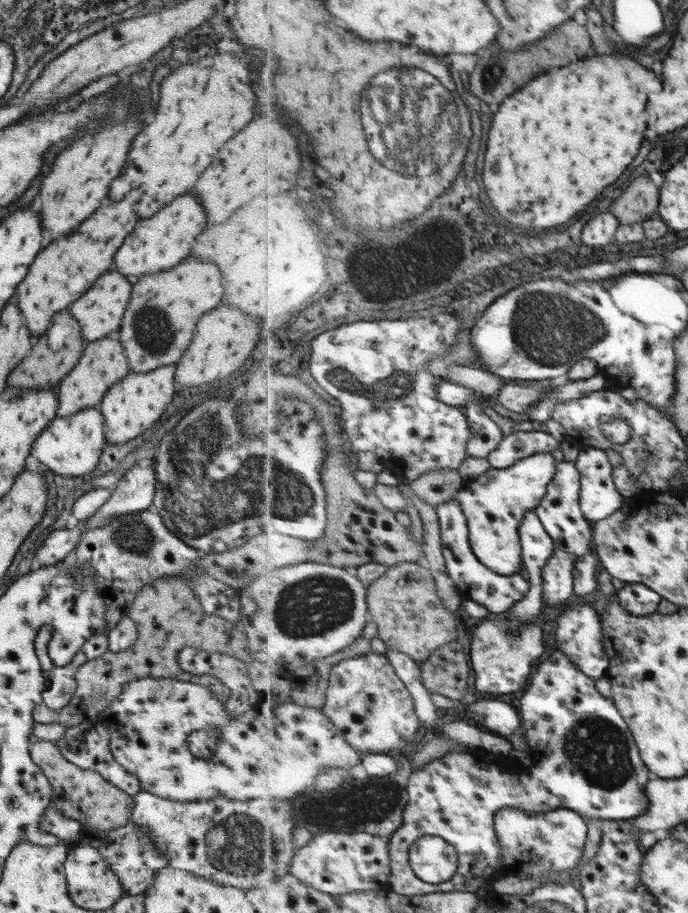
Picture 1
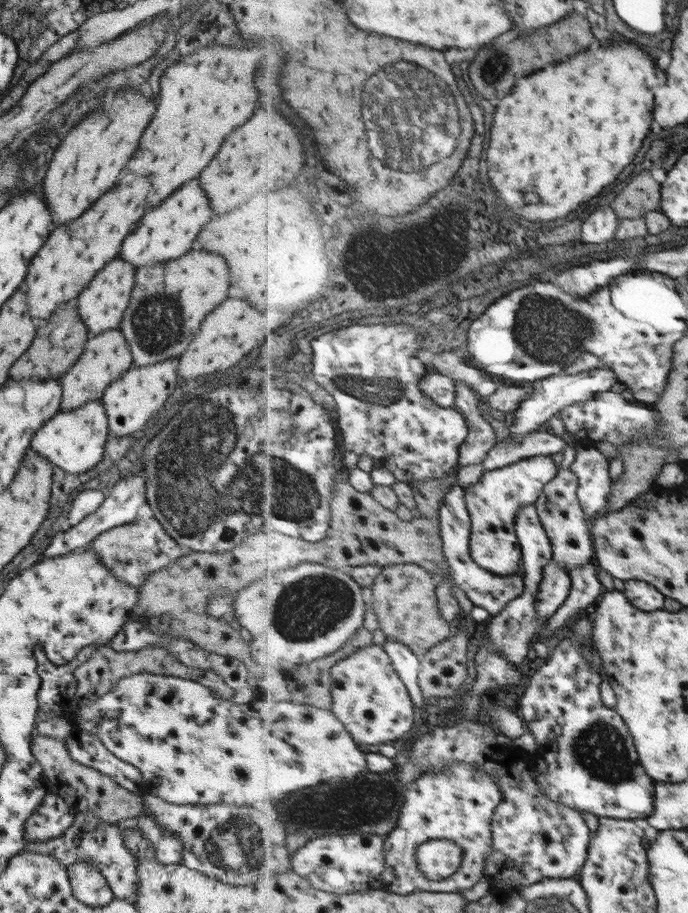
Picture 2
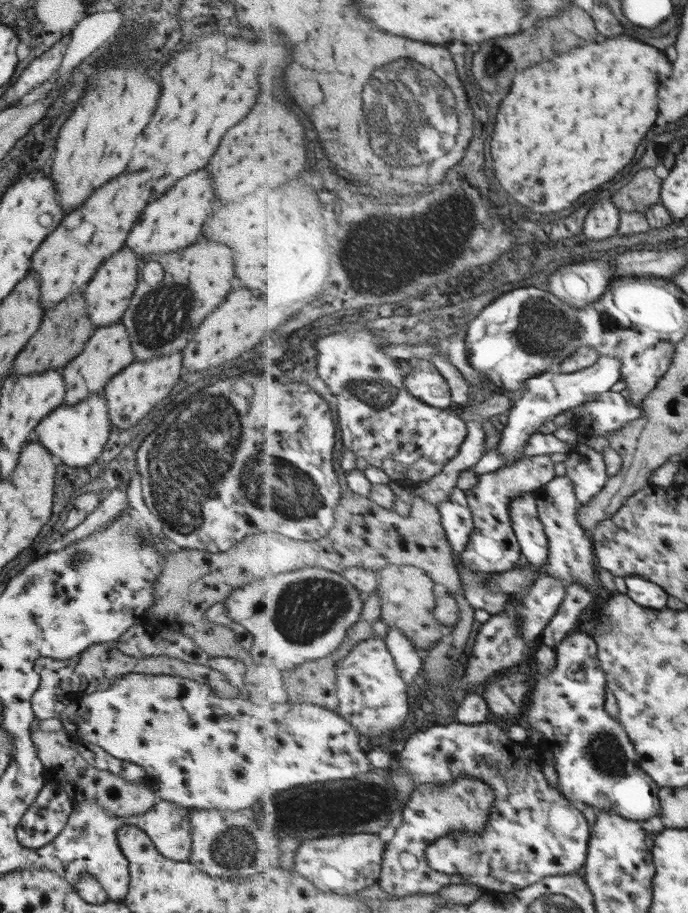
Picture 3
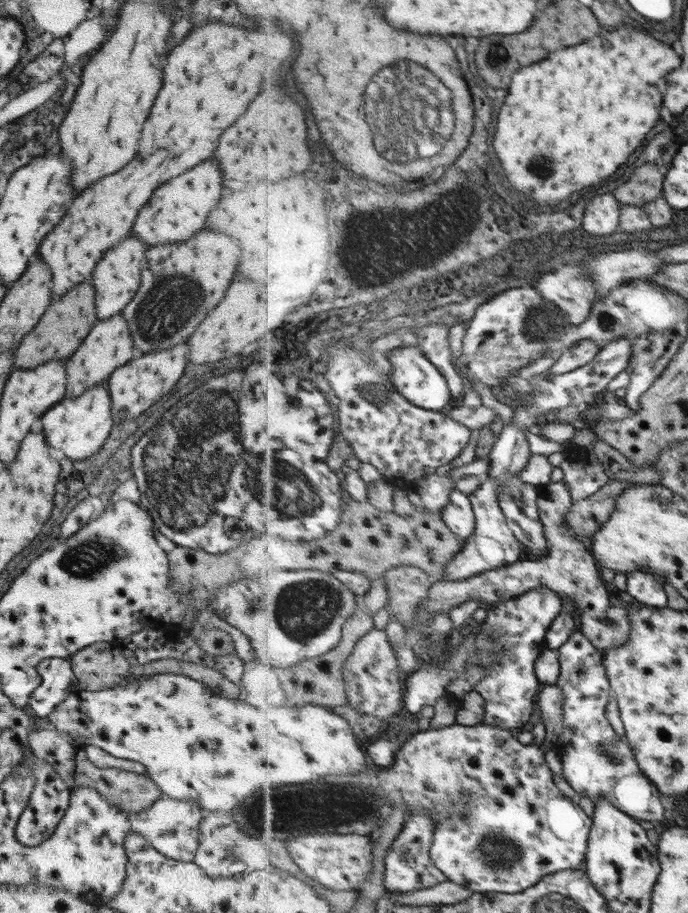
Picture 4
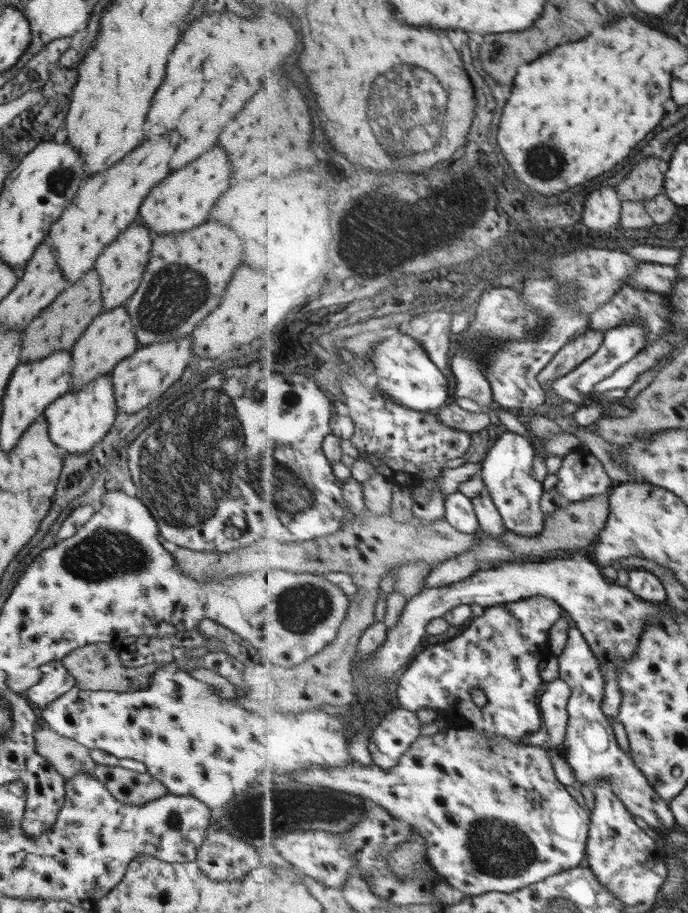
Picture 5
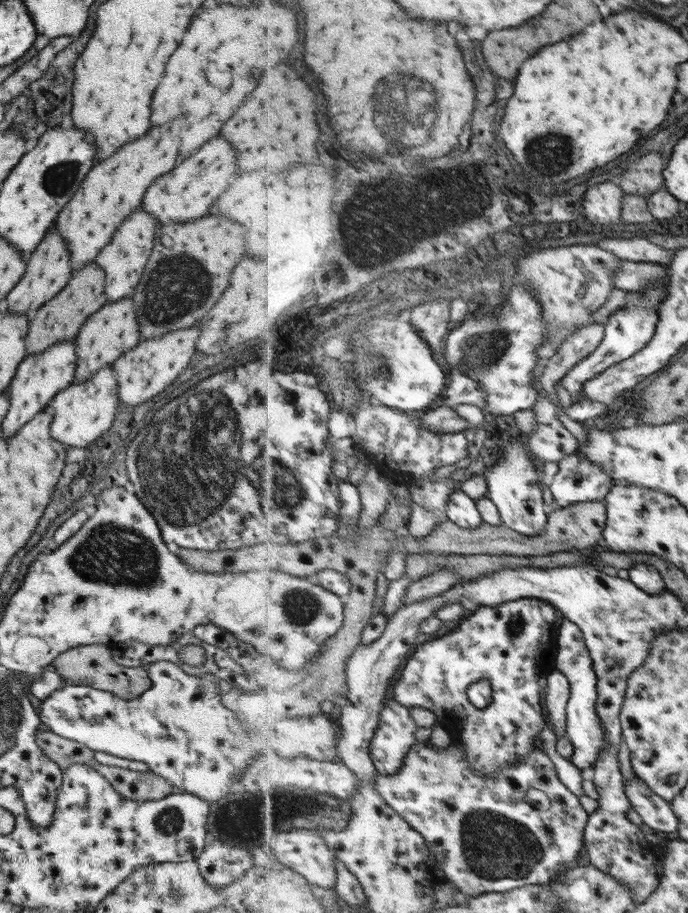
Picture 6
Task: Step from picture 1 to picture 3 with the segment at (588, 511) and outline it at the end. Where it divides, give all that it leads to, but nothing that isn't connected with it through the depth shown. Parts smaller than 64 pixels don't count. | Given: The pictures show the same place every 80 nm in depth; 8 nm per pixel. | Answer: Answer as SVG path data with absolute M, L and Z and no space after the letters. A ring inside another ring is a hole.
M582 443L571 450L564 466L566 475L575 485L575 492L581 504L594 499L611 478L607 472L604 454Z

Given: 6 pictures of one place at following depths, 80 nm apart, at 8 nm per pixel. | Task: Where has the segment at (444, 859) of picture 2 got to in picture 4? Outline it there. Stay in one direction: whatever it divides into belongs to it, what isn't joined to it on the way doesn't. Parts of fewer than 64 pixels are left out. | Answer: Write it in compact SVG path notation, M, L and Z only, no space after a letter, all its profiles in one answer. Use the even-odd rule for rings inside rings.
M455 724L445 728L433 729L430 728L425 732L417 732L409 738L402 750L397 754L397 760L389 768L382 768L378 765L371 764L362 771L353 773L352 775L339 775L325 778L326 782L337 780L333 783L344 784L362 784L362 786L377 795L377 797L387 797L389 803L397 804L405 802L406 815L414 812L416 808L420 808L422 812L426 812L435 822L434 839L431 845L432 860L439 867L441 873L446 874L446 877L451 882L464 886L475 893L505 893L517 894L524 890L530 889L531 886L537 885L543 877L558 873L559 871L578 869L583 862L587 860L588 845L590 842L590 832L594 825L594 819L586 813L586 810L580 805L571 802L555 784L553 780L554 772L549 768L546 759L546 749L543 745L526 745L523 744L513 733L507 729L493 727L485 724L478 726L462 726Z

